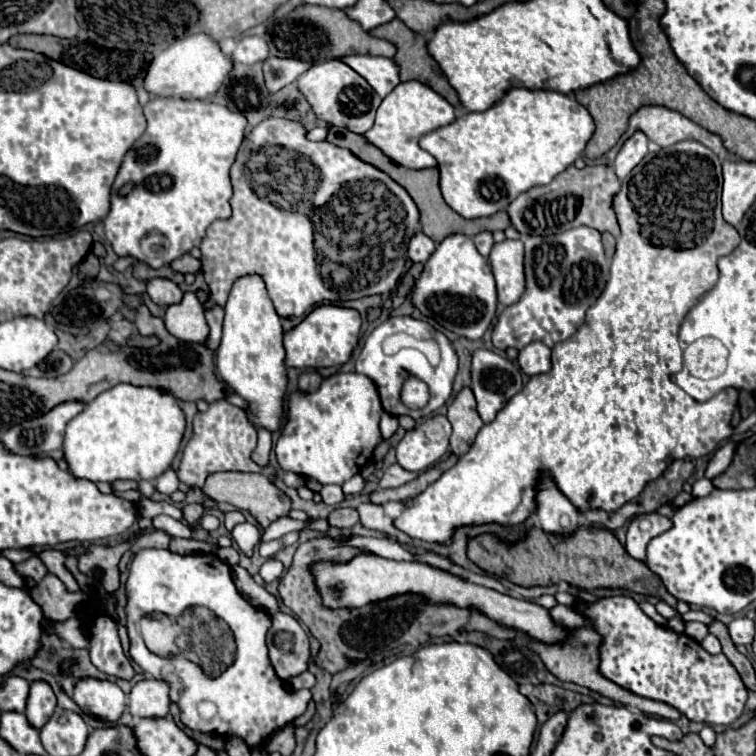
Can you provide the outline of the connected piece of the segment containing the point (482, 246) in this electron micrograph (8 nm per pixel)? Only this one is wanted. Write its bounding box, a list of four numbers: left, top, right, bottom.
[473,231,493,257]

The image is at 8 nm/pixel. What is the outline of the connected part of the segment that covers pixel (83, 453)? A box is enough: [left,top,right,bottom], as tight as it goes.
[63,383,185,483]

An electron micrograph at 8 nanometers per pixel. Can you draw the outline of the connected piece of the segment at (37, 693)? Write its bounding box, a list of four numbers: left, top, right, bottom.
[25,679,57,729]

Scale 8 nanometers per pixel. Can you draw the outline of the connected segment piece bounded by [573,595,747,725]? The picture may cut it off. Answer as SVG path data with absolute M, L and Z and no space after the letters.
M611 595L593 603L579 599L573 609L601 635L599 673L609 681L635 695L669 703L691 721L731 725L741 715L747 689L723 653L711 655L689 635L657 625L629 595Z

